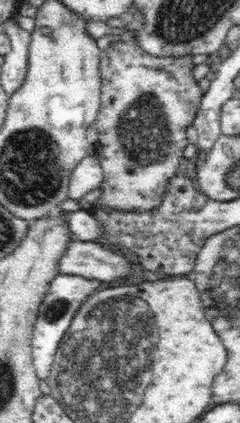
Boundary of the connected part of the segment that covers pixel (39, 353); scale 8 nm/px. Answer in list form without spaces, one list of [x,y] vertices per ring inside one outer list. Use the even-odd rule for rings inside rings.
[[[60,274],[51,281],[50,289],[44,296],[35,321],[31,342],[31,358],[38,379],[47,381],[54,364],[56,351],[61,340],[65,337],[66,331],[70,328],[74,316],[78,313],[86,298],[96,293],[102,283],[102,281],[73,276],[72,274]]]

